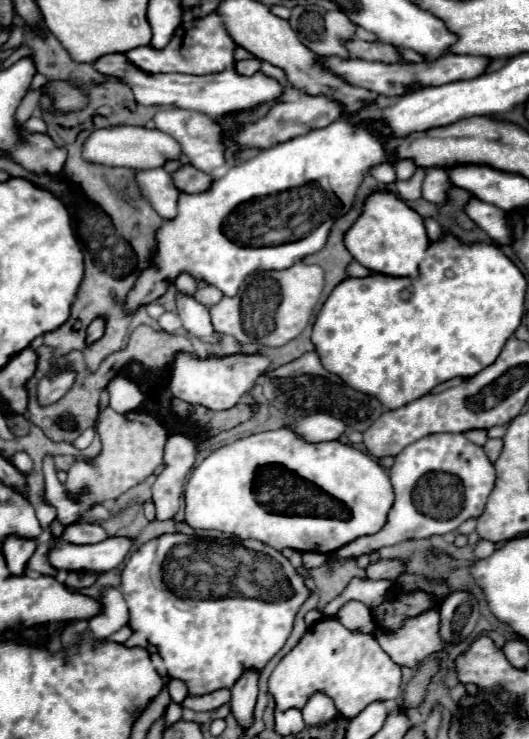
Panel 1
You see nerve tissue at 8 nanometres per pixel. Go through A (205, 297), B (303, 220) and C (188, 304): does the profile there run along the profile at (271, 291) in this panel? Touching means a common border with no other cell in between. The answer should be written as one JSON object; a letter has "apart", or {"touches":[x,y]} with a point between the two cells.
{"A":{"touches":[216,302]},"B":{"touches":[263,270]},"C":{"touches":[210,320]}}

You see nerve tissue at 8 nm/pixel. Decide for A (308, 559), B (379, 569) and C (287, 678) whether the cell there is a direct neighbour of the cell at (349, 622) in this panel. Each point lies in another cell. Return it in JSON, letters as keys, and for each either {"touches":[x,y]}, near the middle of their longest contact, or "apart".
{"A":"apart","B":"apart","C":{"touches":[352,630]}}

